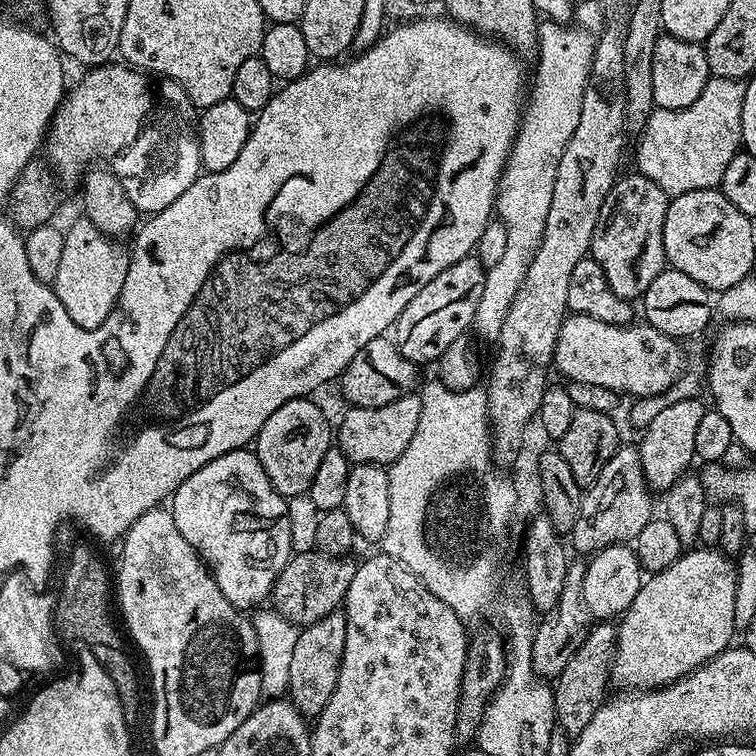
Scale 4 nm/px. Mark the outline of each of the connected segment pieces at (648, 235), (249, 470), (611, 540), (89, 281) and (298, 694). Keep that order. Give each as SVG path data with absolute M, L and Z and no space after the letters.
M639 174L621 175L608 191L592 239L590 256L602 266L610 288L626 301L635 301L635 296L636 299L643 297L650 282L654 282L666 267L664 223L669 199L662 186Z
M247 447L236 448L214 458L214 462L202 466L202 470L190 474L190 478L186 478L186 482L182 482L182 486L178 486L178 490L172 493L170 511L178 530L182 530L182 536L200 554L200 559L207 564L208 571L218 582L222 594L226 594L235 608L252 610L271 597L272 587L294 553L288 500L270 482L255 451Z
M617 447L610 462L602 466L602 474L598 474L593 484L587 485L580 502L580 516L570 533L573 549L595 554L611 544L635 541L636 536L642 534L642 526L654 519L653 493L646 479L644 462L635 447L624 447Z
M87 218L74 221L64 232L62 262L58 262L54 287L70 318L74 318L78 326L102 326L119 305L128 274L130 252L127 247L119 248L115 242L117 241L111 235L105 235Z
M340 610L300 628L298 646L294 646L294 659L290 662L288 692L291 699L302 709L305 717L319 717L326 702L330 702L330 694L334 694L334 686L338 686L338 674L346 650L347 630L348 617Z

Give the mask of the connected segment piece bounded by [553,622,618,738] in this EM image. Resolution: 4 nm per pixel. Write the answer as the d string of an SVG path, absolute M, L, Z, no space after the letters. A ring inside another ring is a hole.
M597 623L587 636L586 642L566 664L566 669L556 678L553 687L556 719L559 727L561 729L564 727L569 732L565 732L569 737L579 736L601 704L605 703L604 691L610 688L610 665L616 650L617 631L615 623Z

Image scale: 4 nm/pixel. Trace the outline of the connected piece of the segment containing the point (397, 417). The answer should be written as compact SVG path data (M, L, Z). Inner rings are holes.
M409 394L377 408L347 409L349 412L338 424L338 447L348 455L352 464L383 464L391 466L403 454L406 446L418 430L418 418L422 418L422 400L419 395Z

